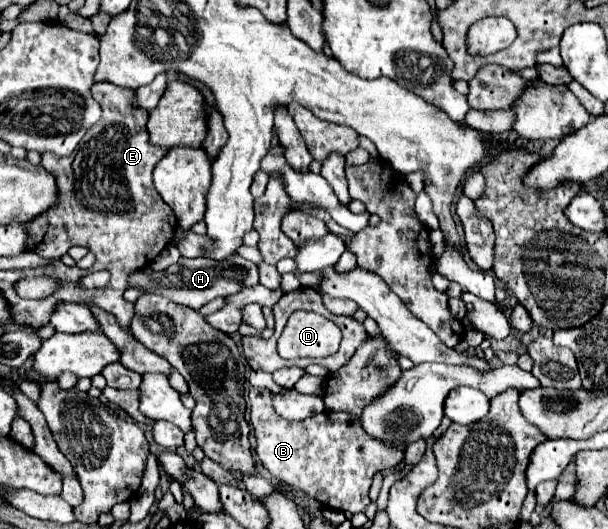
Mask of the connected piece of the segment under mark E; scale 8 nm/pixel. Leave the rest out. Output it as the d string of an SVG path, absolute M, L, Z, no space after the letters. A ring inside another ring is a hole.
M96 82L92 96L102 106L102 118L88 130L76 152L68 158L42 154L42 166L56 176L58 204L30 224L28 250L42 258L60 258L70 246L84 246L96 254L96 264L90 270L108 270L112 280L106 288L96 290L96 306L112 314L120 328L130 330L134 302L124 300L128 278L136 270L150 265L166 248L176 230L174 210L160 198L152 184L154 166L168 150L156 148L148 140L148 112L134 104L136 90L122 88L110 82ZM106 206L130 206L122 212L110 212Z

